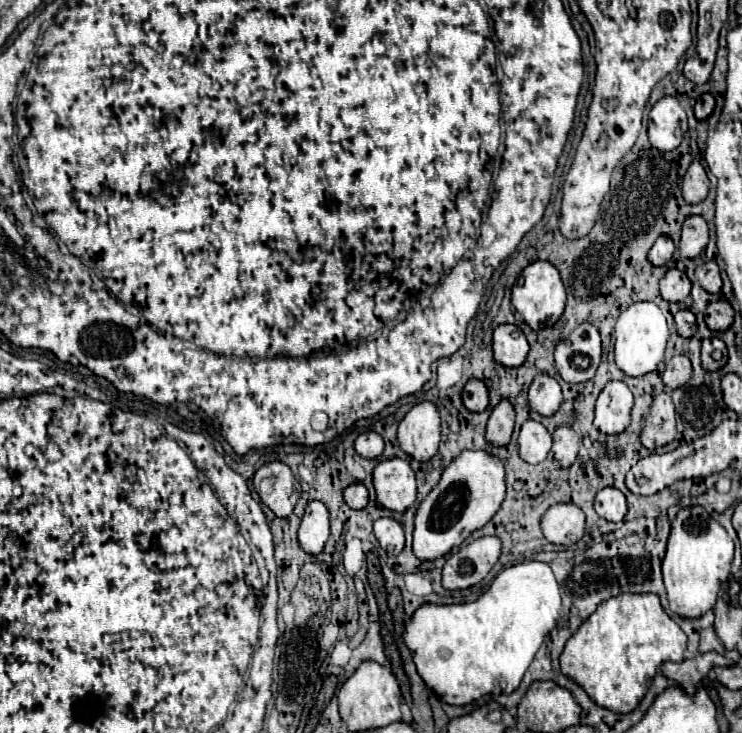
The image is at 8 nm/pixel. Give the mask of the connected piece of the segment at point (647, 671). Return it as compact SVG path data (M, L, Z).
M619 594L599 604L567 640L561 672L577 682L595 704L627 714L645 696L645 678L653 676L665 660L683 660L685 648L685 632L665 614L657 594Z

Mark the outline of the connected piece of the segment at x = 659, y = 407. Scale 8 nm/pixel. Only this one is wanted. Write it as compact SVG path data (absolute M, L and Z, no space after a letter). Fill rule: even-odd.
M661 392L655 396L651 404L651 412L645 418L645 428L641 430L641 442L647 450L655 450L659 446L665 446L677 436L675 428L675 410L671 396L667 392Z

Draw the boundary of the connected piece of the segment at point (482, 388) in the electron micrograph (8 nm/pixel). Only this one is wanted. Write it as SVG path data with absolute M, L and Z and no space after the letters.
M471 378L465 388L463 388L463 404L471 410L471 412L481 412L487 408L489 404L489 392L487 392L487 386L477 380L477 378Z

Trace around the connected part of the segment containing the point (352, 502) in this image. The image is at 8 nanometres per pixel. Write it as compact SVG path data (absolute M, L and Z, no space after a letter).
M355 482L355 484L349 484L343 492L345 496L345 502L349 508L355 508L355 510L361 510L367 506L367 488L361 484L361 482Z

